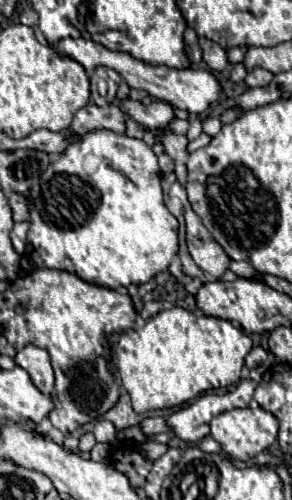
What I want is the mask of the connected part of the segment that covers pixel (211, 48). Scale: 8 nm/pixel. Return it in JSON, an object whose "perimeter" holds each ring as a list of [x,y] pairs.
{"perimeter":[[[205,37],[199,39],[199,45],[201,45],[201,49],[203,49],[203,61],[205,61],[211,69],[215,69],[215,71],[223,71],[225,65],[227,65],[225,49],[223,49],[221,45],[217,45],[217,43],[205,39]]]}

